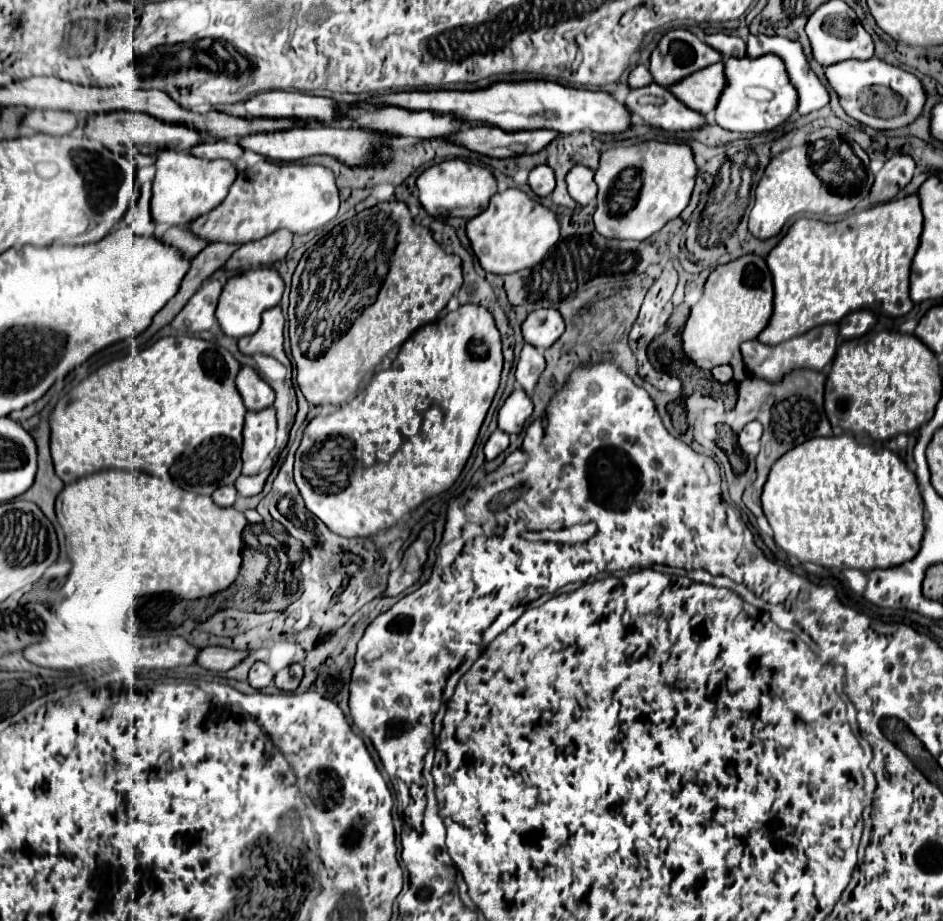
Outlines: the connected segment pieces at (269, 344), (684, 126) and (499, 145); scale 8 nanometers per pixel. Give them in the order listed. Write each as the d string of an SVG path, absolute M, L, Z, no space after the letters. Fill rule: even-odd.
M274 306L268 312L264 312L262 326L258 328L256 334L238 340L240 352L248 354L248 356L252 356L252 354L272 356L290 370L290 360L286 358L284 346L282 346L282 342L284 342L282 330L284 330L284 316L282 316L280 306Z
M654 82L644 86L644 88L630 90L630 94L624 100L624 106L630 110L630 114L640 116L646 124L668 130L668 132L696 130L696 128L704 126L704 116L700 112L688 110L664 86L658 86ZM642 96L656 96L656 98L662 98L664 102L660 106L656 106L656 104L640 104L638 100Z
M486 124L464 126L456 132L454 140L468 150L480 152L492 158L510 158L518 154L534 154L546 148L552 140L560 136L552 130L524 130L524 132L504 132Z

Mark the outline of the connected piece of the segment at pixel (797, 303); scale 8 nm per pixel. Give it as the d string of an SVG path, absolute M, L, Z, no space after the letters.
M904 196L868 210L848 214L836 222L798 218L780 244L768 254L766 262L774 278L774 314L758 340L776 346L800 336L820 324L840 322L848 312L870 310L874 314L906 316L912 310L910 300L910 268L922 234L922 212L918 196Z

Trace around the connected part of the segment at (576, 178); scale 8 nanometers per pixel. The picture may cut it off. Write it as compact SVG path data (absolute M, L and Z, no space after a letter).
M576 166L566 176L568 192L576 202L590 202L592 200L592 170L584 166Z

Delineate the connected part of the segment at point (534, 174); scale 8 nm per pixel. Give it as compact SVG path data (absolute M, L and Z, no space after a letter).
M536 166L534 170L530 170L528 184L534 190L534 194L540 196L540 198L552 194L552 190L554 190L554 172L552 172L552 168Z

